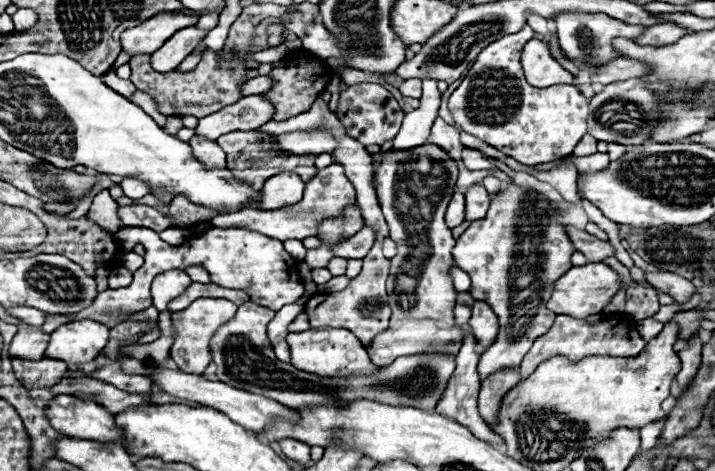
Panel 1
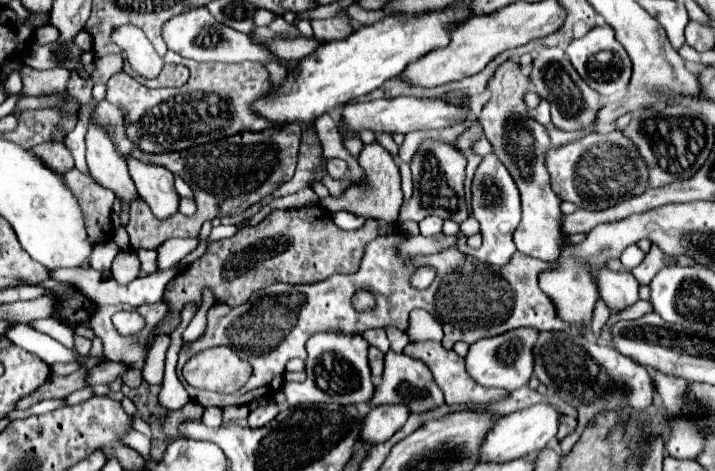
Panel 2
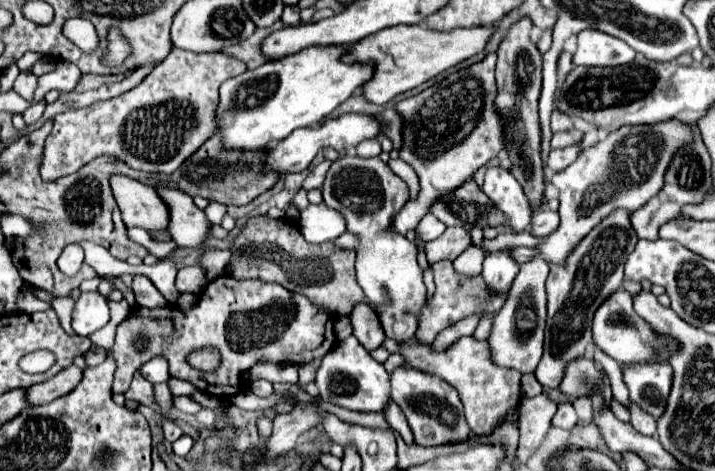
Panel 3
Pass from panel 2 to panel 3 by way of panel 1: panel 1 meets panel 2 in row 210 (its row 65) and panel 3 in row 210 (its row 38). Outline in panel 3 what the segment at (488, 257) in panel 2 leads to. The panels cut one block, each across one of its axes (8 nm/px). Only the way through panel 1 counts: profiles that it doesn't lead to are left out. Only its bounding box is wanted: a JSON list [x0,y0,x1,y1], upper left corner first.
[480,166,532,234]

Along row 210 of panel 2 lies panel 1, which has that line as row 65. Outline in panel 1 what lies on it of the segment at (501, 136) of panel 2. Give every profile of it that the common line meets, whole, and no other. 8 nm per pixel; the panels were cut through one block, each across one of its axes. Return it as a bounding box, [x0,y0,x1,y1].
[522,38,574,88]

